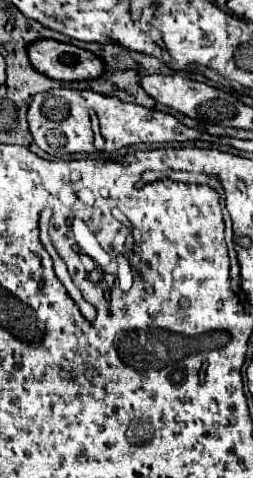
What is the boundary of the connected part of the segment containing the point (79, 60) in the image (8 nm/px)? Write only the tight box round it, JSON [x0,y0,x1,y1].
[29,40,105,80]

